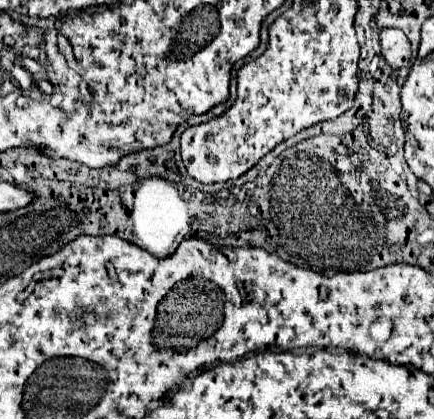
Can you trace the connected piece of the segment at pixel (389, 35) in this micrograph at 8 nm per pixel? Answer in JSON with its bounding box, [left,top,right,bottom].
[379,29,411,69]

